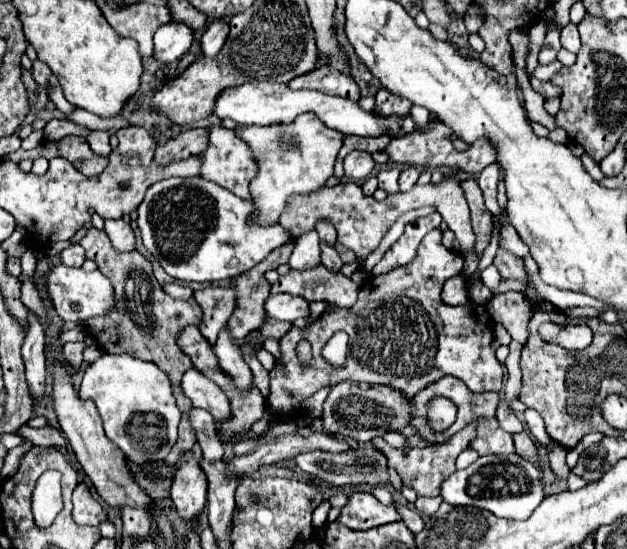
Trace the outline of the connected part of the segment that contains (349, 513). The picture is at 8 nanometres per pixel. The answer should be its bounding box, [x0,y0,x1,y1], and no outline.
[338,493,400,531]

